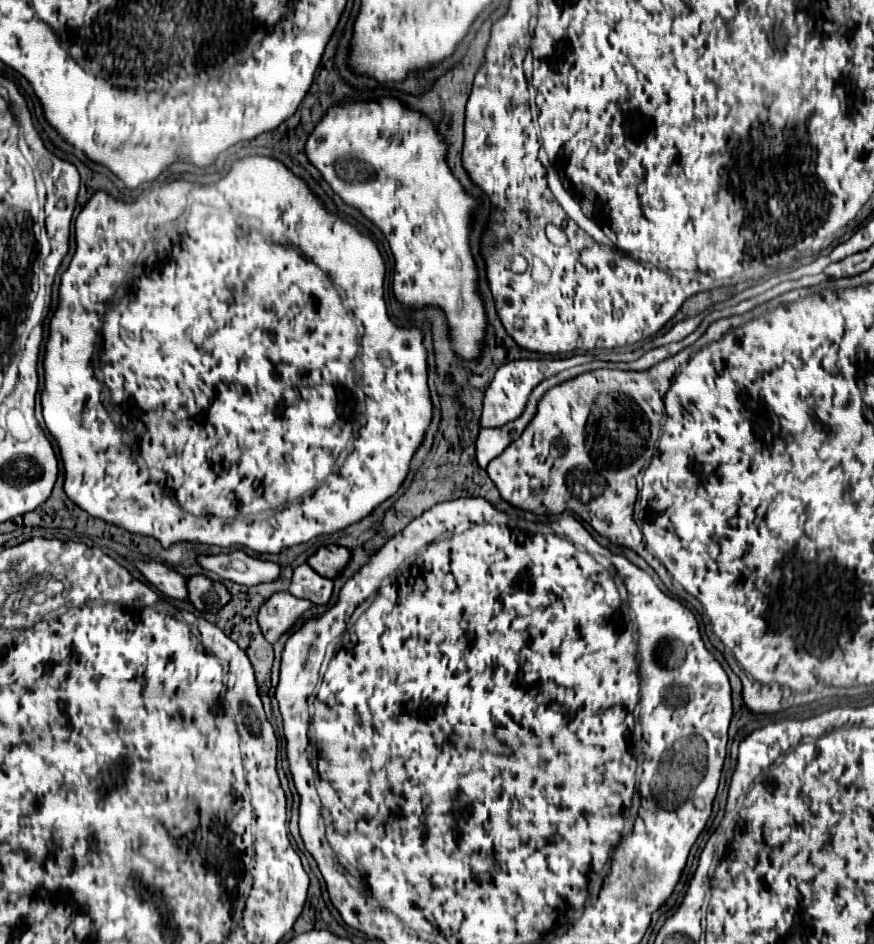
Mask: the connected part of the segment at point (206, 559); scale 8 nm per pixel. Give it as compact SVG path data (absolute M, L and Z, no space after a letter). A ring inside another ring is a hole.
M242 549L232 553L220 553L220 555L200 555L198 563L202 569L212 571L222 579L228 579L240 585L268 583L268 581L274 581L280 573L278 563L250 557Z

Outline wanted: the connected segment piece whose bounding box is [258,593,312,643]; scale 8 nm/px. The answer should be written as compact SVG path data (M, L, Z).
M274 593L258 611L258 625L268 643L276 643L276 639L290 629L296 619L312 607L310 601L298 599L290 593Z

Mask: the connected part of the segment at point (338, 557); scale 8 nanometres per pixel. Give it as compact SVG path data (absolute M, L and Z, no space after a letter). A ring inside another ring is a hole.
M328 545L328 547L322 547L318 549L310 559L308 559L308 565L320 573L322 577L336 577L336 573L340 573L344 569L344 565L348 563L350 559L350 551L344 549L344 547L338 547L338 545Z

